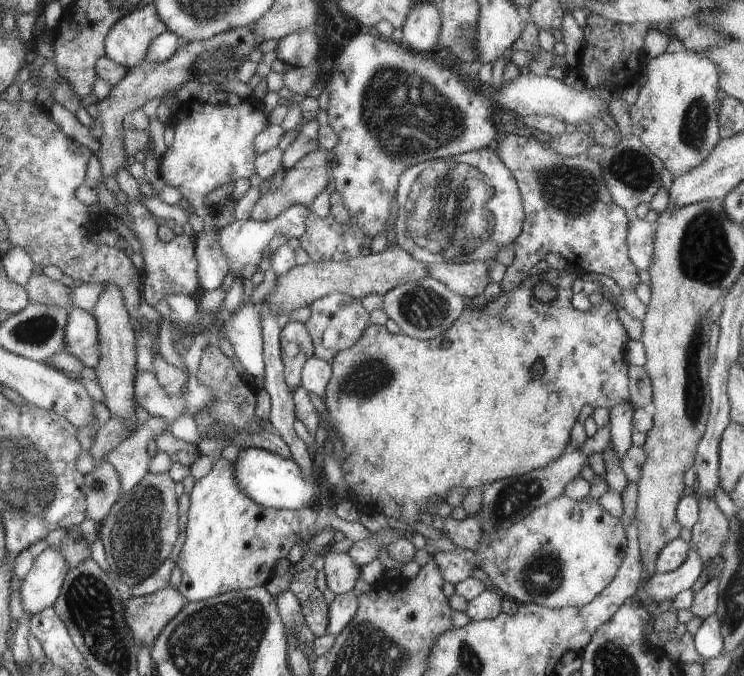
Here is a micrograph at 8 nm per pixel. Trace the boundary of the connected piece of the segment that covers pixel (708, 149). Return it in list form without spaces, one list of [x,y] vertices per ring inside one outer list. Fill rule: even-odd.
[[[686,47],[673,54],[648,59],[647,81],[640,86],[638,99],[630,107],[632,132],[663,162],[674,177],[706,161],[723,139],[718,121],[719,66],[704,52]]]

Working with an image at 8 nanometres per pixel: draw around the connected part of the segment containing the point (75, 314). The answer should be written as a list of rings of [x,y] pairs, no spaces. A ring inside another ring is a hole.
[[[78,307],[70,309],[63,335],[68,354],[78,358],[88,368],[94,368],[98,364],[97,322],[93,314]]]

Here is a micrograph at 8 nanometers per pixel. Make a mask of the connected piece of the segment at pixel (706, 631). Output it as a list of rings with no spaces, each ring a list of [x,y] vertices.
[[[717,612],[706,617],[693,635],[696,650],[702,659],[708,660],[718,657],[723,647],[723,636],[721,633],[721,620]]]

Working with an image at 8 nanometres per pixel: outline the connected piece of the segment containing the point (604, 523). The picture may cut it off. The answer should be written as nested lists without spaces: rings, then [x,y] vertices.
[[[560,495],[541,504],[513,525],[505,529],[481,532],[475,548],[476,564],[490,577],[503,597],[527,605],[534,603],[549,609],[581,607],[595,600],[615,580],[626,558],[629,540],[624,524],[618,517],[610,516],[593,496],[571,499]]]

